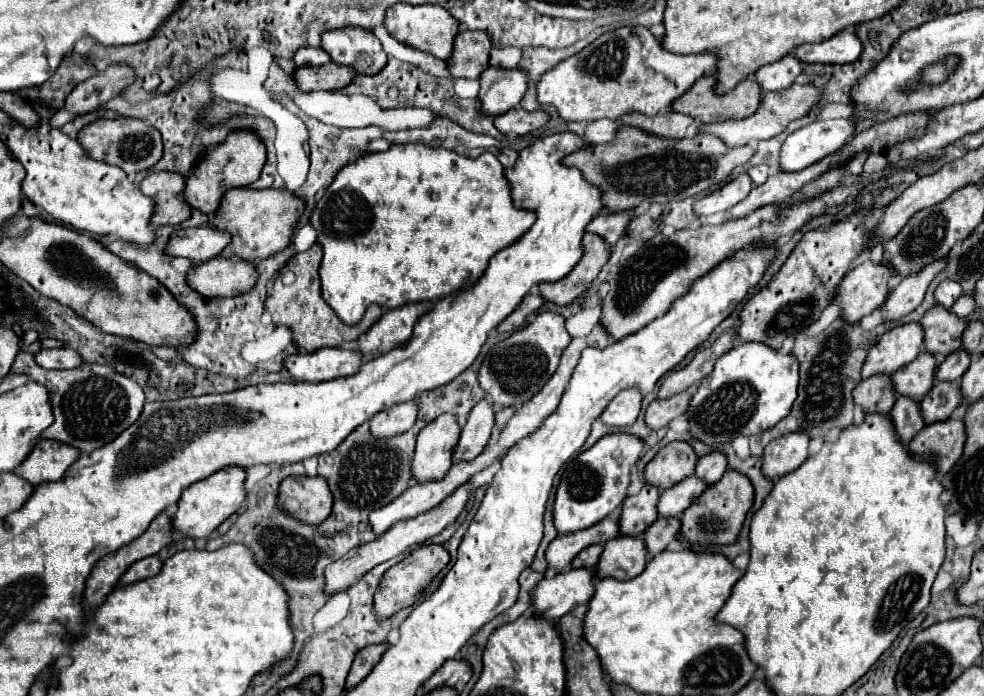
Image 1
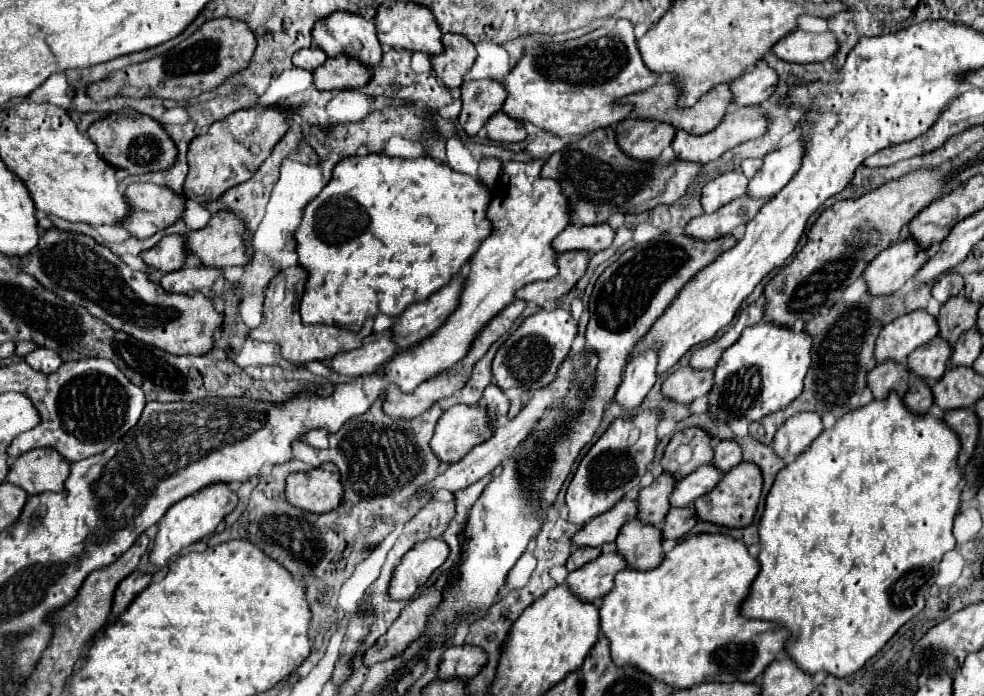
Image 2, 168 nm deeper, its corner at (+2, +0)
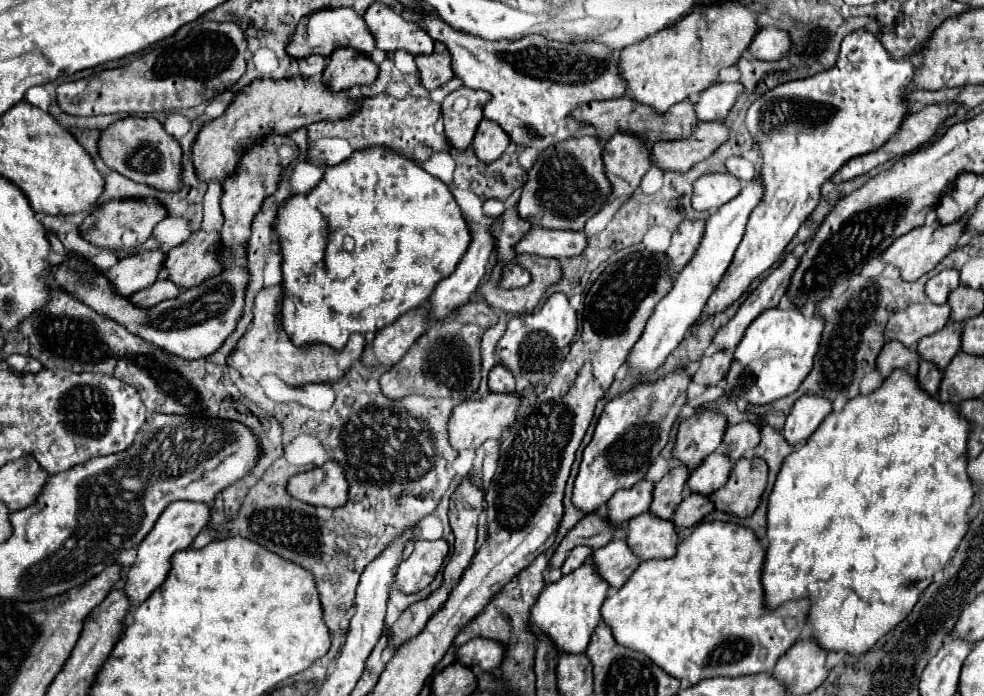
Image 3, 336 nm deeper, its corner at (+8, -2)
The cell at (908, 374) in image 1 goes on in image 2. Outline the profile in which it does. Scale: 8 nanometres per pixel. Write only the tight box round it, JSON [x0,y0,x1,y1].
[907,337,951,379]

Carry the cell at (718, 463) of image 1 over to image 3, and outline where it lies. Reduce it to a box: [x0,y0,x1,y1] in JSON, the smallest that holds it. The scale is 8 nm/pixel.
[725,423,759,461]

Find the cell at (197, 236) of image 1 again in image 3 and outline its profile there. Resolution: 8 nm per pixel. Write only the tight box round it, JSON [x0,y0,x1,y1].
[105,249,165,295]

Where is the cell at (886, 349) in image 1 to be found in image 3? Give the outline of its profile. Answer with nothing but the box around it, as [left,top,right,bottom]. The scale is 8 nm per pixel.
[885,303,949,349]

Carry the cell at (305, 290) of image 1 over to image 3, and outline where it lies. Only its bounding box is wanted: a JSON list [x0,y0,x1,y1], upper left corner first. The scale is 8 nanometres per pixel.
[227,285,365,387]

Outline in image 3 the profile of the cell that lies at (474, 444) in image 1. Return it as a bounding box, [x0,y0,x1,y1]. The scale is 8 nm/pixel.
[487,365,515,393]

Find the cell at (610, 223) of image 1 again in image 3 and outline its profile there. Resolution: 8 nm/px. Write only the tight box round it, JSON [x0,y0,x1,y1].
[517,227,587,259]

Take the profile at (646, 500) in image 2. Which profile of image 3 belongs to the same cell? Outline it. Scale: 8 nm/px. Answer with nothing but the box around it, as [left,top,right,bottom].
[649,465,689,519]

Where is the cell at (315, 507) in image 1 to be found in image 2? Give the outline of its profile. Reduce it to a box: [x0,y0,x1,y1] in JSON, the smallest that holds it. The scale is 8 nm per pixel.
[287,463,343,513]

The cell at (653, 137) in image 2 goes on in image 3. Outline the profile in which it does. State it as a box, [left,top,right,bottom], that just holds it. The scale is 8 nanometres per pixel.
[603,133,651,201]

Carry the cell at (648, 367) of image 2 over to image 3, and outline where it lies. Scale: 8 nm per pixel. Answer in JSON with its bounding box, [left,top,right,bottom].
[627,177,763,377]

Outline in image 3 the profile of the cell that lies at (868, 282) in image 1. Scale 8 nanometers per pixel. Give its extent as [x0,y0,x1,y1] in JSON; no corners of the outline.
[881,219,963,281]

